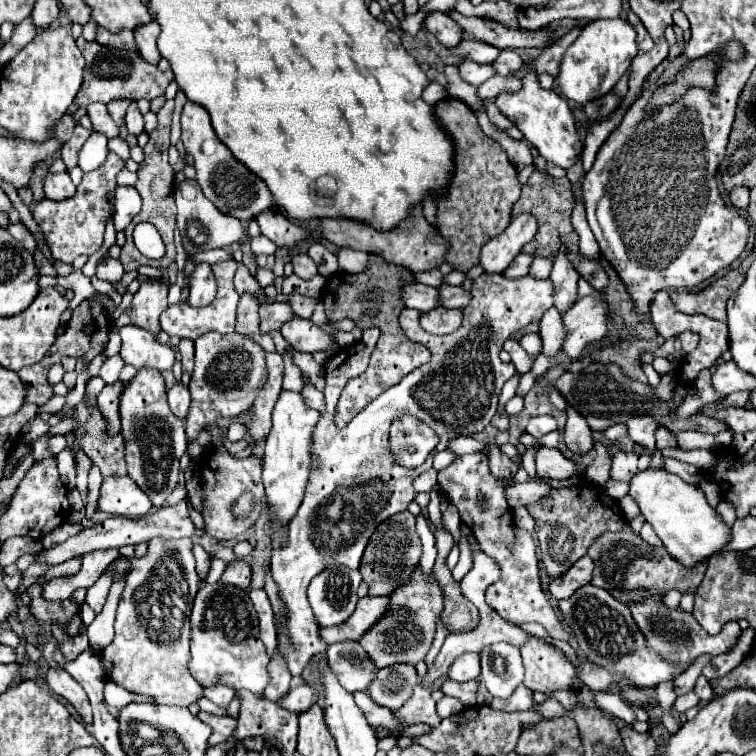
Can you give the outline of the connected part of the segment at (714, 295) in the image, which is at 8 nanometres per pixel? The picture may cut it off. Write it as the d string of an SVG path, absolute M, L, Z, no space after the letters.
M729 270L723 278L717 278L713 284L705 286L699 292L671 292L671 302L683 314L707 314L715 320L725 322L725 304L733 290L741 286L743 278L745 276L739 270Z

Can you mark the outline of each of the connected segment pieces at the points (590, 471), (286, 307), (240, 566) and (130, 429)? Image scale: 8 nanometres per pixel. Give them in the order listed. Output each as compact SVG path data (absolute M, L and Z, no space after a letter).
M599 442L595 444L595 452L597 452L597 458L595 462L587 468L587 478L599 486L605 486L607 480L609 480L609 470L611 470L611 460L607 456L607 448Z
M273 302L273 304L261 304L259 308L261 316L261 332L279 330L289 318L295 318L295 312L289 302Z
M233 560L227 564L227 570L221 576L221 582L239 586L243 590L249 588L251 584L251 566L245 560Z
M139 370L135 378L123 384L119 396L121 436L125 438L127 474L151 498L153 506L161 506L173 486L177 486L179 460L189 444L183 422L169 410L165 380L159 370Z

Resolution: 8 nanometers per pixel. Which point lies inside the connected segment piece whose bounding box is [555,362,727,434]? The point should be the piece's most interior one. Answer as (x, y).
(603, 393)

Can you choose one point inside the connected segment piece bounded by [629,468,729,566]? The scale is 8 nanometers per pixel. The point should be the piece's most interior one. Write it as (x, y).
(689, 528)

